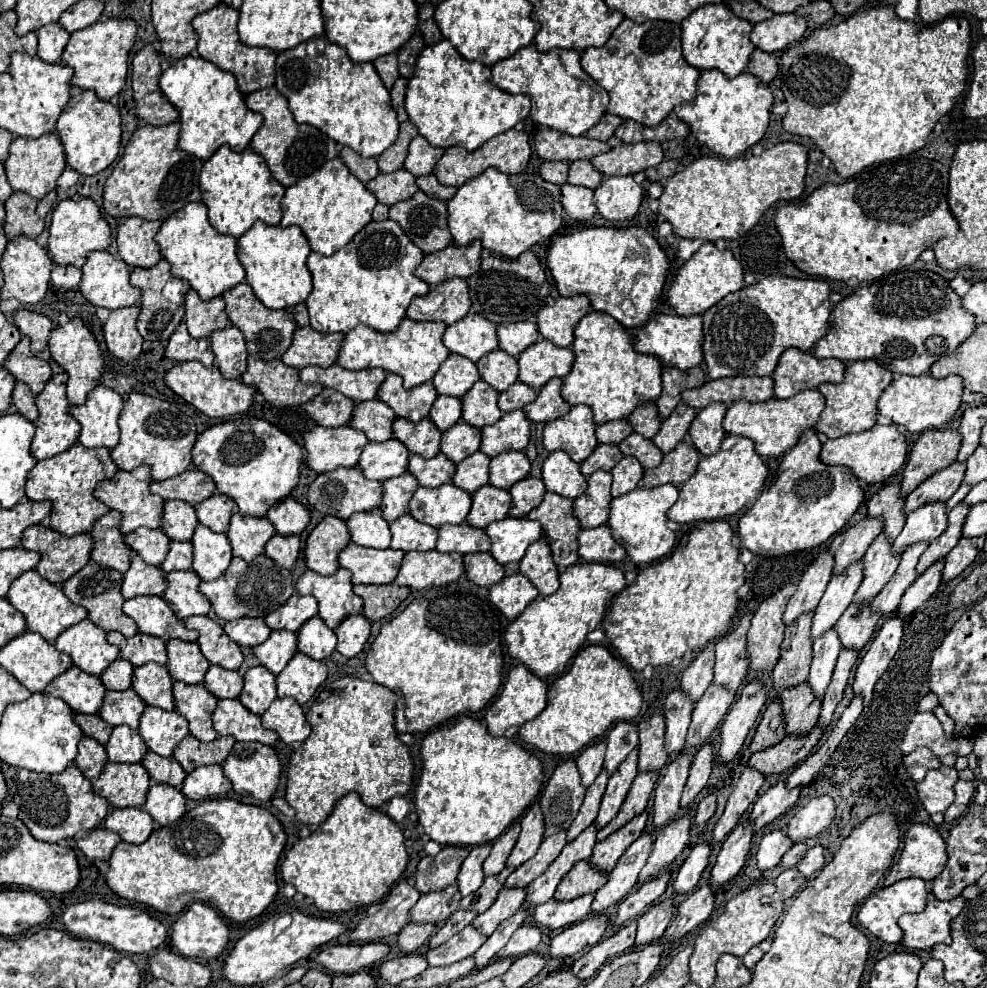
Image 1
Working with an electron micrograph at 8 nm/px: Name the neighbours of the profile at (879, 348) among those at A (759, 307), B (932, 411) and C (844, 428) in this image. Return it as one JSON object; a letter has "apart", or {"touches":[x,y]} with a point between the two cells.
{"A":{"touches":[827,331]},"B":{"touches":[909,374]},"C":{"touches":[874,361]}}

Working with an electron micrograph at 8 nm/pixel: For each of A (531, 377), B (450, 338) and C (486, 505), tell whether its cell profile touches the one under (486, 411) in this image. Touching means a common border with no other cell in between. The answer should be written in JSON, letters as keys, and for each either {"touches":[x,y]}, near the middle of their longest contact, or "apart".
{"A":"apart","B":"apart","C":"apart"}

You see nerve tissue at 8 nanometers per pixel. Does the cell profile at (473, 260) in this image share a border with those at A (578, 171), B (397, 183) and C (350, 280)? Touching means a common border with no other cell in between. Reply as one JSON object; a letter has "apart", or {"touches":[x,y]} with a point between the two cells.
{"A":"apart","B":"apart","C":{"touches":[418,276]}}

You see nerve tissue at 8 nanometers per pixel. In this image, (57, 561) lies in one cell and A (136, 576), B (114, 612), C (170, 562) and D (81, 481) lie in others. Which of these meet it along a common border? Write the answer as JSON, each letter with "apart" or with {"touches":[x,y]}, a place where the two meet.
{"A":"apart","B":{"touches":[75,573]},"C":"apart","D":{"touches":[54,529]}}

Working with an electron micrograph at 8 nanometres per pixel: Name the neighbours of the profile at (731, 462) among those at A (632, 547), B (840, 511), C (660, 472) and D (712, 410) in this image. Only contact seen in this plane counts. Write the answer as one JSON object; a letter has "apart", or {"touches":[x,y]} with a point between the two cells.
{"A":{"touches":[672,504]},"B":{"touches":[754,500]},"C":{"touches":[692,474]},"D":{"touches":[717,451]}}

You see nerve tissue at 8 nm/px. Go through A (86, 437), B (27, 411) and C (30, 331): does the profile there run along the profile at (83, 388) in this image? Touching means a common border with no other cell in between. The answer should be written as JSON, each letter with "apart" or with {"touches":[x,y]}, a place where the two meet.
{"A":{"touches":[86,397]},"B":"apart","C":{"touches":[49,335]}}

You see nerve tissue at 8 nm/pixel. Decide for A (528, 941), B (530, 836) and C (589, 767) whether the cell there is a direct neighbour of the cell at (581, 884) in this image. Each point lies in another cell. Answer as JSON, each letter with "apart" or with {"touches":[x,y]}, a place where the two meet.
{"A":"apart","B":"apart","C":"apart"}

